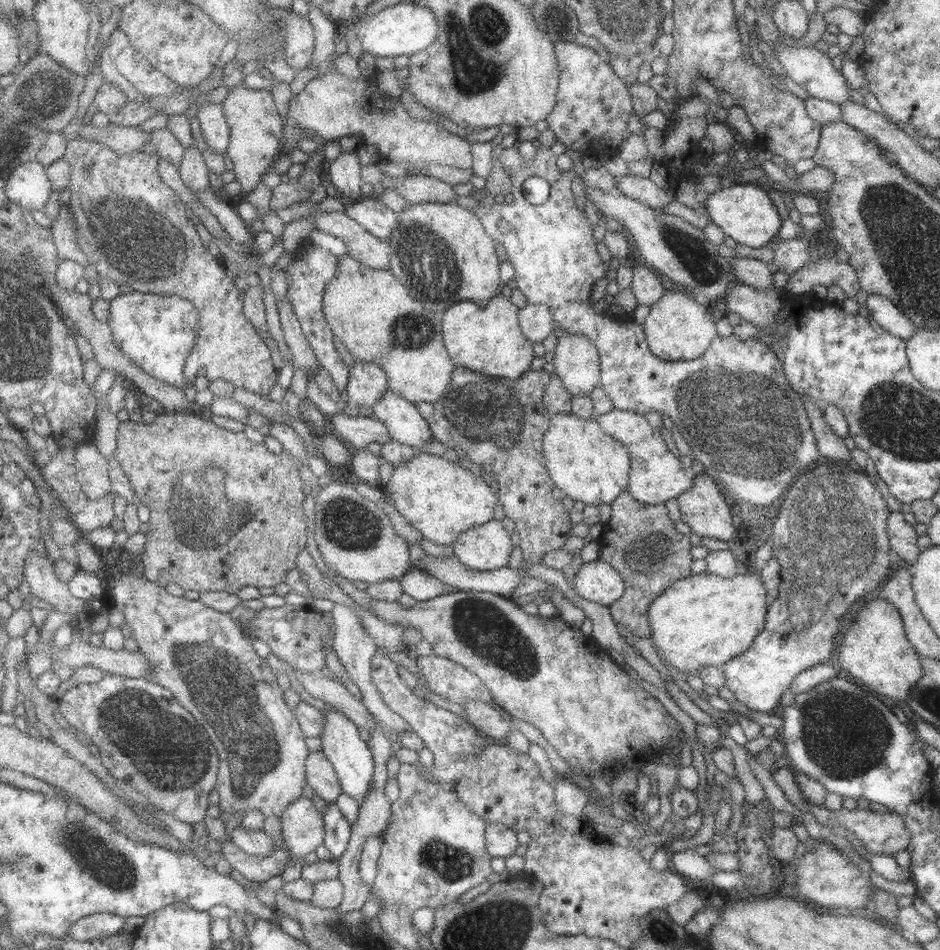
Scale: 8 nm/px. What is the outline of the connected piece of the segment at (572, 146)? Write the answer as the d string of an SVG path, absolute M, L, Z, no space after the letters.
M566 41L557 43L557 51L563 70L559 103L546 121L568 151L587 155L592 148L594 158L604 154L614 156L616 146L630 137L628 120L632 114L631 92L593 48Z

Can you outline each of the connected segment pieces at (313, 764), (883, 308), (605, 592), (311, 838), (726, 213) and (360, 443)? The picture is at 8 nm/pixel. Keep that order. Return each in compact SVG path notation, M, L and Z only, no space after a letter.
M324 750L313 752L307 767L309 784L322 799L335 802L345 792L341 776Z
M876 294L869 295L866 308L869 310L869 316L892 336L898 336L908 342L917 332L918 328L914 328L914 324L900 312L900 309L889 298Z
M602 560L582 563L575 576L575 590L582 598L610 606L625 594L625 580L620 572Z
M302 797L286 810L282 819L285 841L287 842L294 860L305 858L320 846L325 845L327 824L325 814L320 812L314 800Z
M736 184L720 188L708 195L706 209L714 224L717 224L726 237L732 238L737 245L750 248L767 246L781 230L782 218L778 209L768 197L766 188L758 184Z
M349 410L331 416L330 420L336 427L340 438L355 449L370 446L372 442L385 445L395 440L395 436L390 432L388 426L372 413L357 416L352 410Z

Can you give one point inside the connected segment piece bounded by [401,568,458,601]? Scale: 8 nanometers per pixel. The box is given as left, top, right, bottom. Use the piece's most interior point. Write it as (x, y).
(424, 586)

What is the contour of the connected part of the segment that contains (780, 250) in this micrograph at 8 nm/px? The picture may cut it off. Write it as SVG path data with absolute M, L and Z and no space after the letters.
M801 238L783 240L776 247L773 261L786 274L792 275L797 270L811 263L808 241Z

